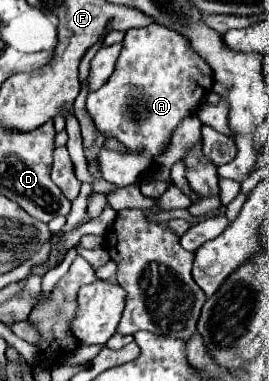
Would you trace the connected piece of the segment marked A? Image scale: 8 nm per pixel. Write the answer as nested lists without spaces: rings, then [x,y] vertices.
[[[162,25],[126,31],[116,69],[108,83],[88,95],[88,111],[104,137],[114,137],[130,153],[100,149],[102,177],[118,187],[140,183],[154,157],[162,155],[182,119],[194,115],[214,87],[210,65],[192,49],[190,39]]]

